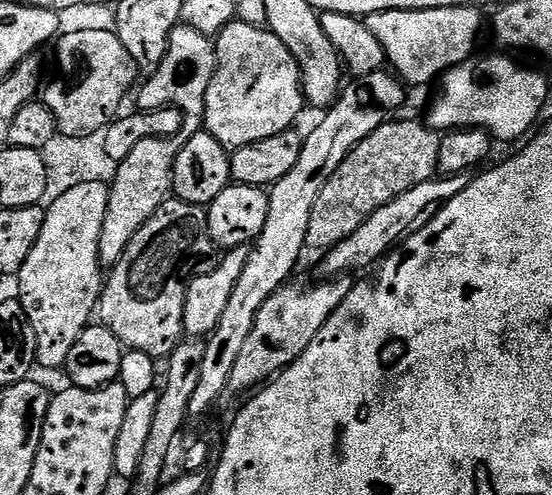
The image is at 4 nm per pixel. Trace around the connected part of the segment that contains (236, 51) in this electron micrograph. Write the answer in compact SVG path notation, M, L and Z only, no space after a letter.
M234 21L217 32L215 46L217 68L213 71L211 85L207 85L204 130L214 135L226 149L251 145L255 141L263 141L290 130L296 124L293 122L300 117L301 110L307 107L307 100L301 70L295 57L291 57L287 45L283 45L283 41L279 41L279 37L275 37L275 33L265 27Z

